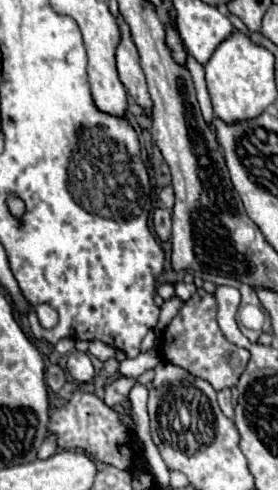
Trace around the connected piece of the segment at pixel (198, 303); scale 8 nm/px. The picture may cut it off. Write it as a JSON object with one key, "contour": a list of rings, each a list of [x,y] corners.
{"contour":[[[198,290],[188,302],[184,302],[180,314],[168,324],[160,338],[162,354],[168,362],[192,372],[198,378],[208,380],[216,390],[236,386],[240,374],[244,372],[250,352],[234,346],[224,338],[216,322],[216,302],[206,290]]]}

